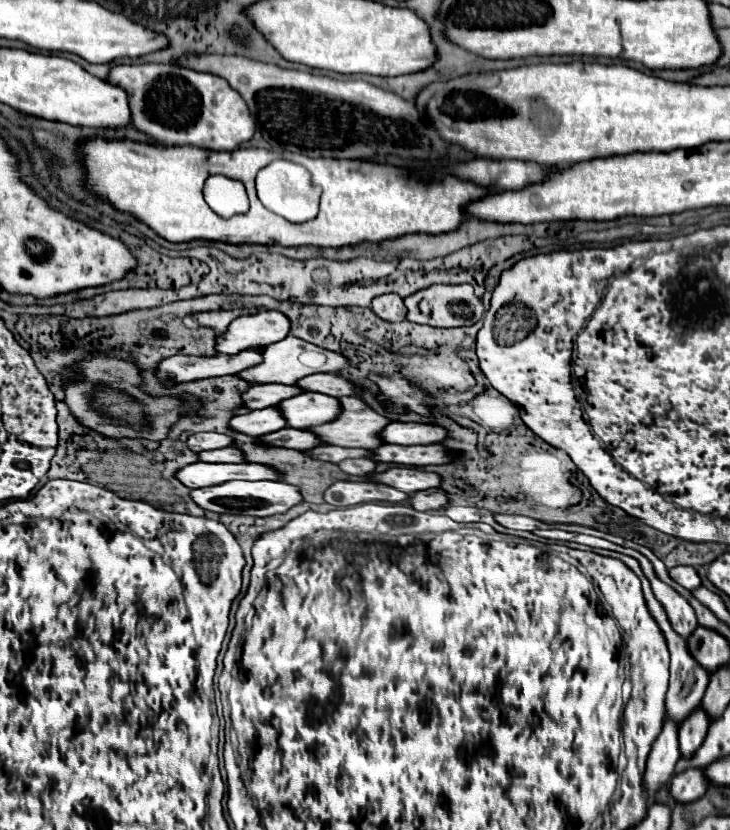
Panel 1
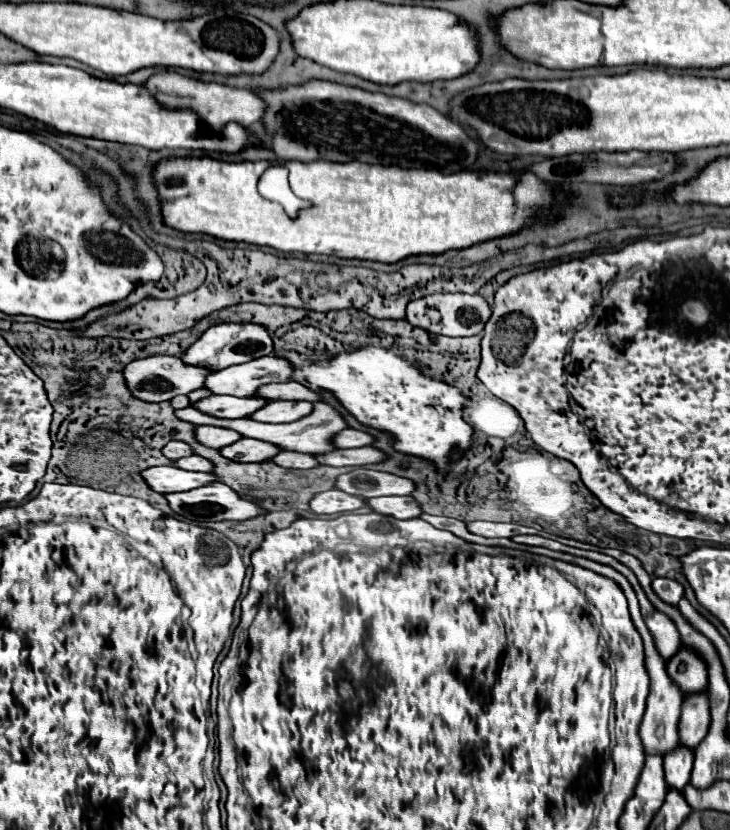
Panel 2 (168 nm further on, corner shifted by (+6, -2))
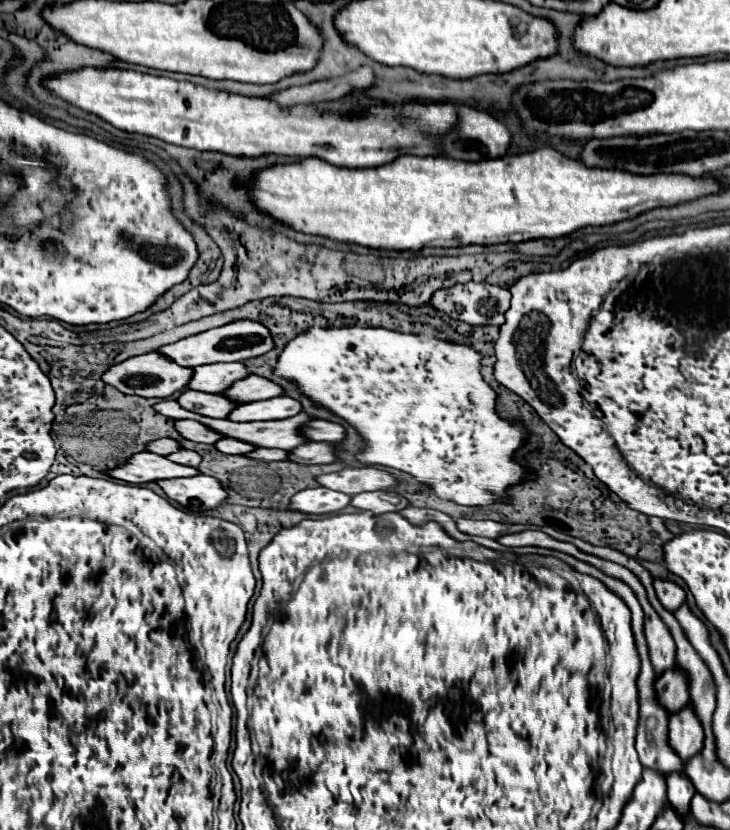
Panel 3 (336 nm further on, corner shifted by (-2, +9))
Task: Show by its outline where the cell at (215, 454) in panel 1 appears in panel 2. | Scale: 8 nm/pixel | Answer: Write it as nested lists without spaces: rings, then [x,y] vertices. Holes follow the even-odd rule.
[[[193,454],[193,456],[187,456],[187,458],[179,458],[179,460],[175,462],[175,466],[183,468],[183,470],[197,470],[197,472],[211,472],[215,464],[213,464],[211,460],[207,460],[207,458],[203,458],[203,456],[197,456],[197,454]]]

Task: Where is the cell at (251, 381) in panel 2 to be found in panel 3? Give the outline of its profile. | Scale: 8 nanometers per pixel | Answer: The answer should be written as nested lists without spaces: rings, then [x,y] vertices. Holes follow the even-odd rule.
[[[213,363],[213,365],[201,365],[193,369],[193,375],[187,383],[187,389],[203,391],[203,393],[223,393],[227,387],[233,385],[233,381],[247,377],[247,369],[241,363]]]

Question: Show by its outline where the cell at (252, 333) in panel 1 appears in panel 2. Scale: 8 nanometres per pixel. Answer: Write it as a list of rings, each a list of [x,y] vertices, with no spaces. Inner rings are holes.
[[[221,322],[211,326],[203,332],[203,336],[181,356],[183,362],[205,366],[211,370],[223,370],[233,364],[243,364],[261,356],[267,356],[273,352],[273,340],[265,326],[253,324],[253,322]]]

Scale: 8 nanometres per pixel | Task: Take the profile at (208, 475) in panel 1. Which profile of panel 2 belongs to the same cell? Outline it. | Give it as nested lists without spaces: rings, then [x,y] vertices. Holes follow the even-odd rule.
[[[177,466],[147,468],[143,472],[143,478],[155,492],[161,492],[161,494],[187,492],[187,490],[201,488],[201,486],[207,486],[207,484],[219,480],[213,472],[189,472],[189,470],[183,470]]]

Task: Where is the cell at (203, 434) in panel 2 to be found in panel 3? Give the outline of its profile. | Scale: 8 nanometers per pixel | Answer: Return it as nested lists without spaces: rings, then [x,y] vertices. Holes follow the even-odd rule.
[[[175,421],[175,431],[183,439],[189,439],[195,443],[213,445],[213,443],[217,443],[217,439],[221,439],[221,435],[217,435],[215,431],[209,431],[209,427],[203,427],[197,421]]]

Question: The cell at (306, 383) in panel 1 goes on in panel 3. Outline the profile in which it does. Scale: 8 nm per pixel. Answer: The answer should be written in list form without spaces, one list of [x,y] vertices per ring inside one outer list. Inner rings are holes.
[[[249,375],[245,379],[235,381],[223,395],[237,405],[245,405],[245,403],[253,403],[253,401],[271,399],[271,397],[277,397],[281,393],[283,391],[273,381],[257,377],[257,375]]]

